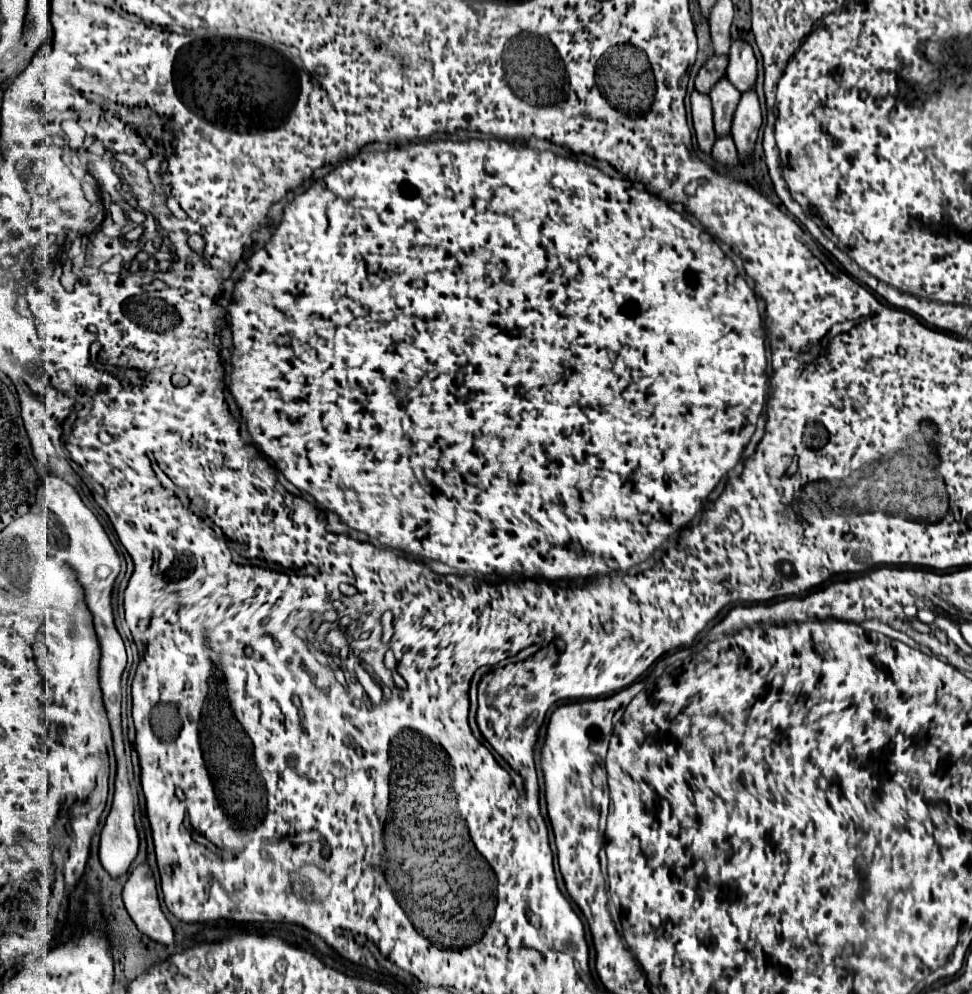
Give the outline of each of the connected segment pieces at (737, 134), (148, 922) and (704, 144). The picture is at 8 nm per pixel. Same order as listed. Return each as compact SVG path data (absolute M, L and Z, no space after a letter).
M752 88L750 92L742 94L732 120L732 138L740 158L746 158L752 154L760 124L762 124L762 110L760 110L756 90Z
M146 862L136 866L128 876L128 882L122 890L122 900L142 934L164 946L174 942L174 930L162 912L156 882Z
M694 90L690 96L690 102L692 102L692 122L694 122L694 132L696 132L698 144L700 144L702 152L710 152L714 138L716 138L710 98L708 98L708 94L700 94Z

